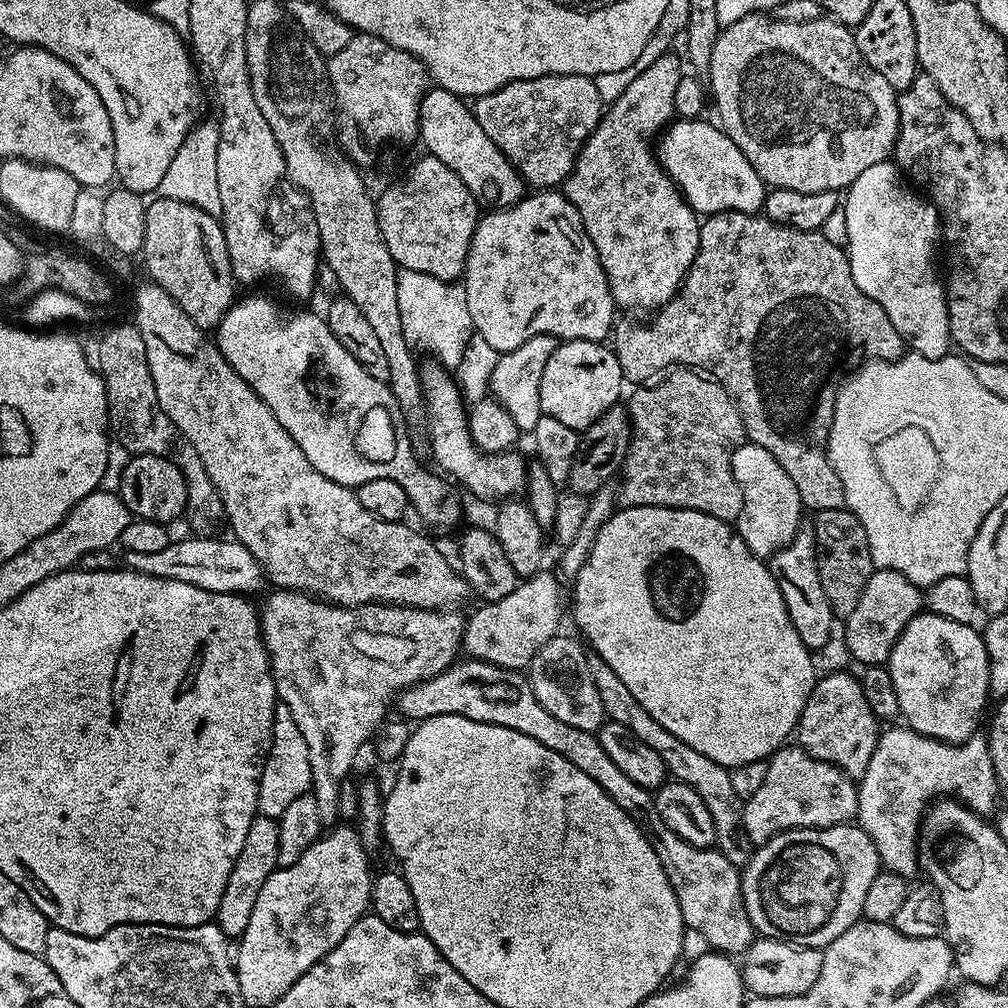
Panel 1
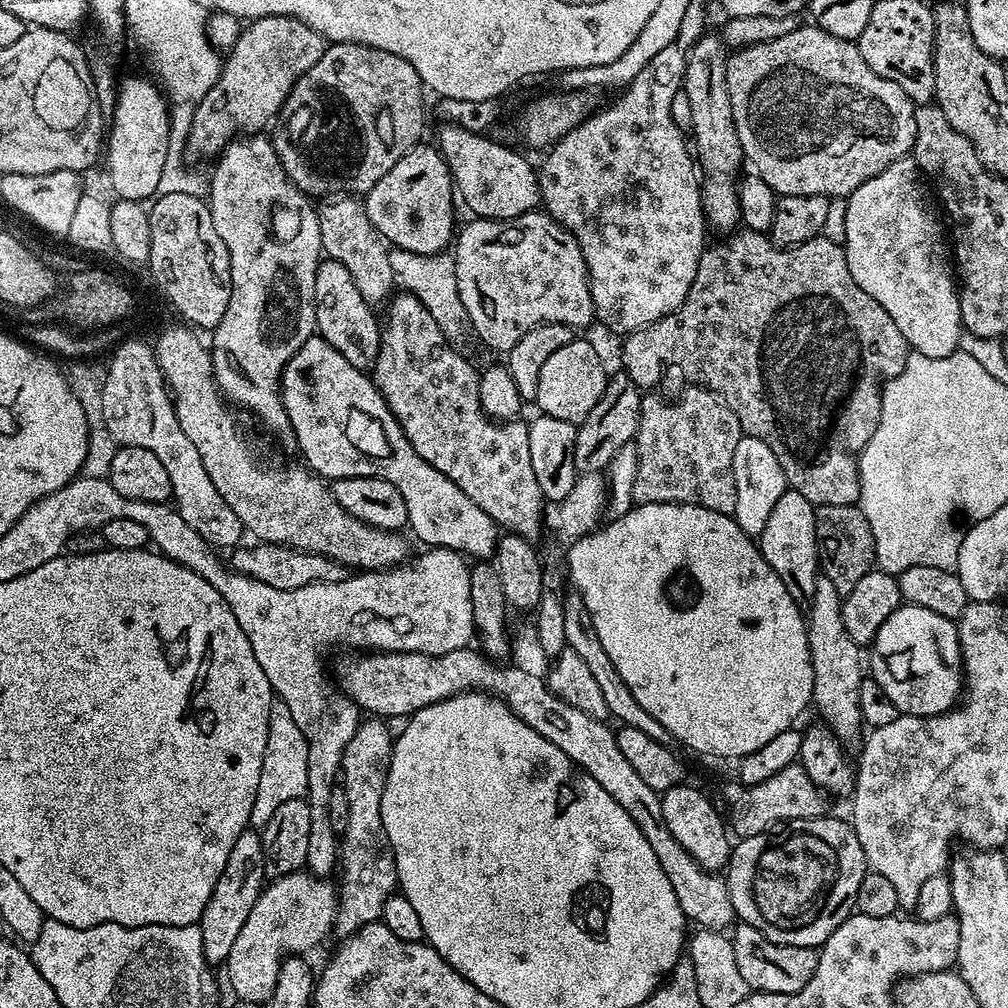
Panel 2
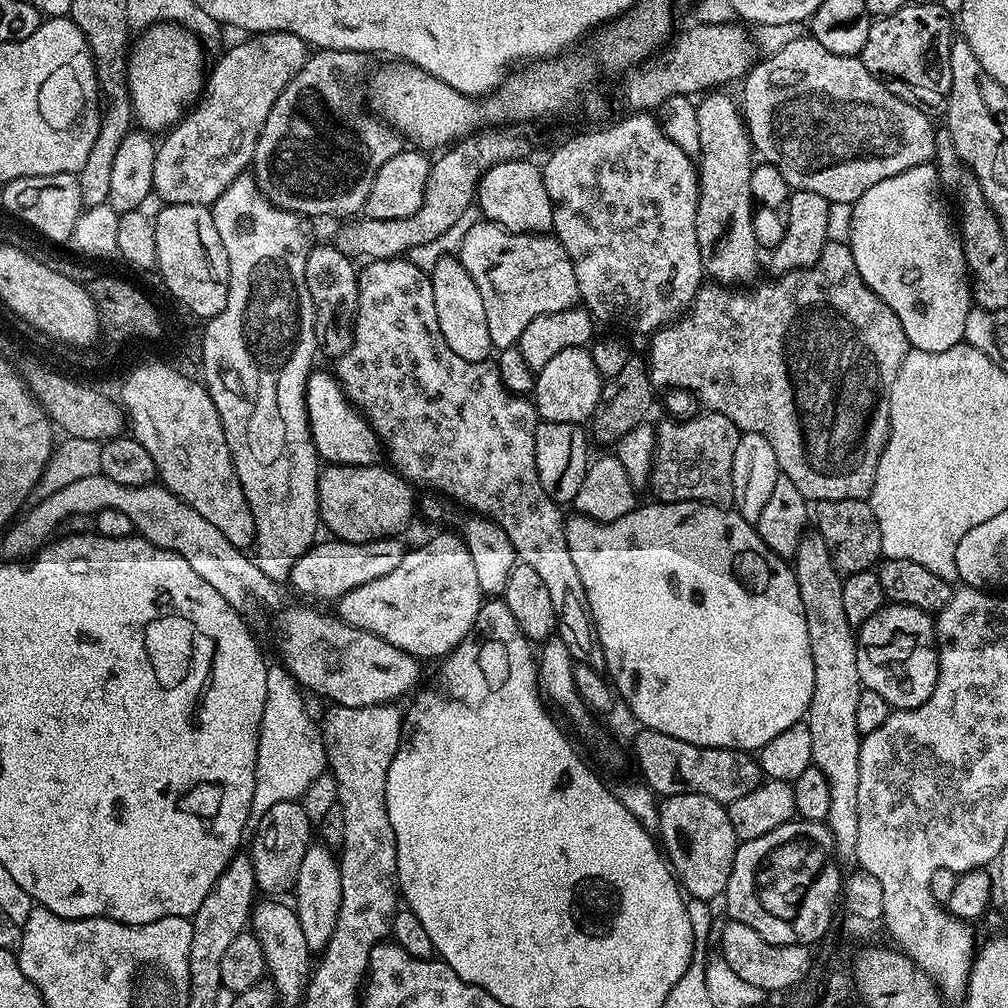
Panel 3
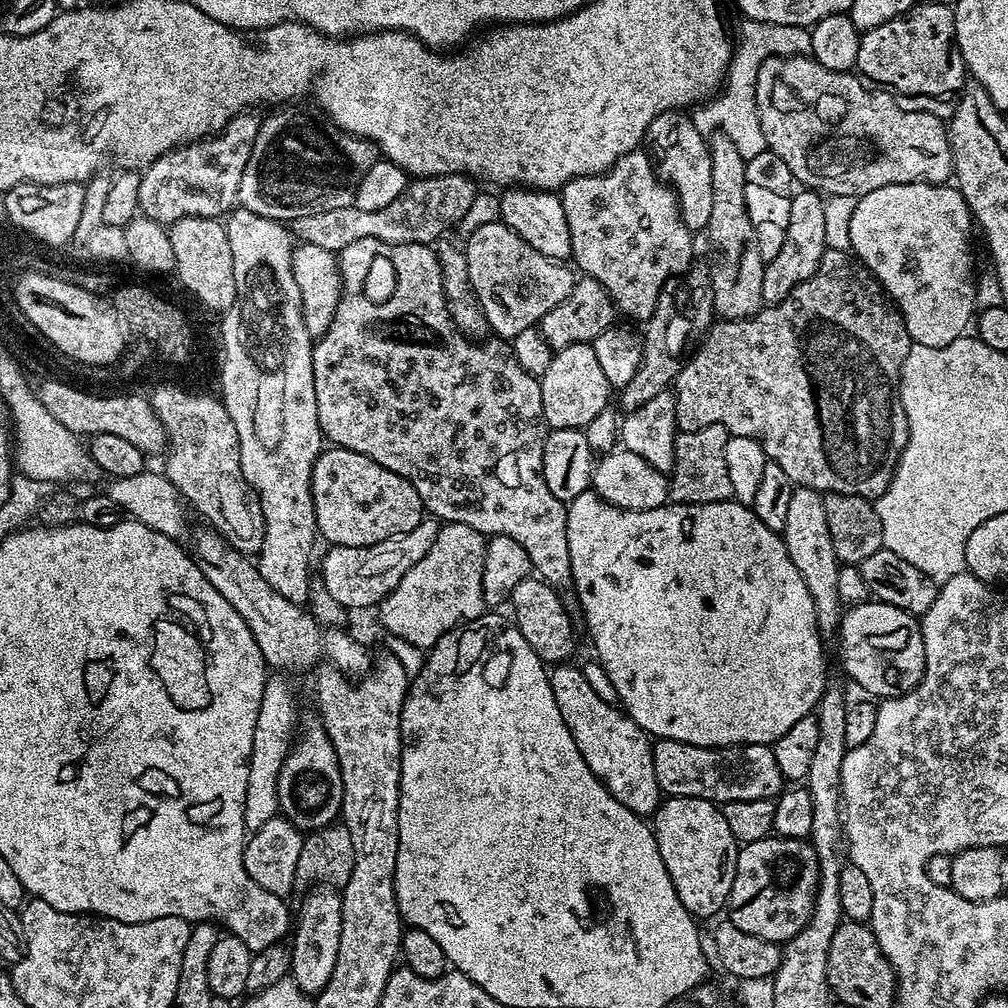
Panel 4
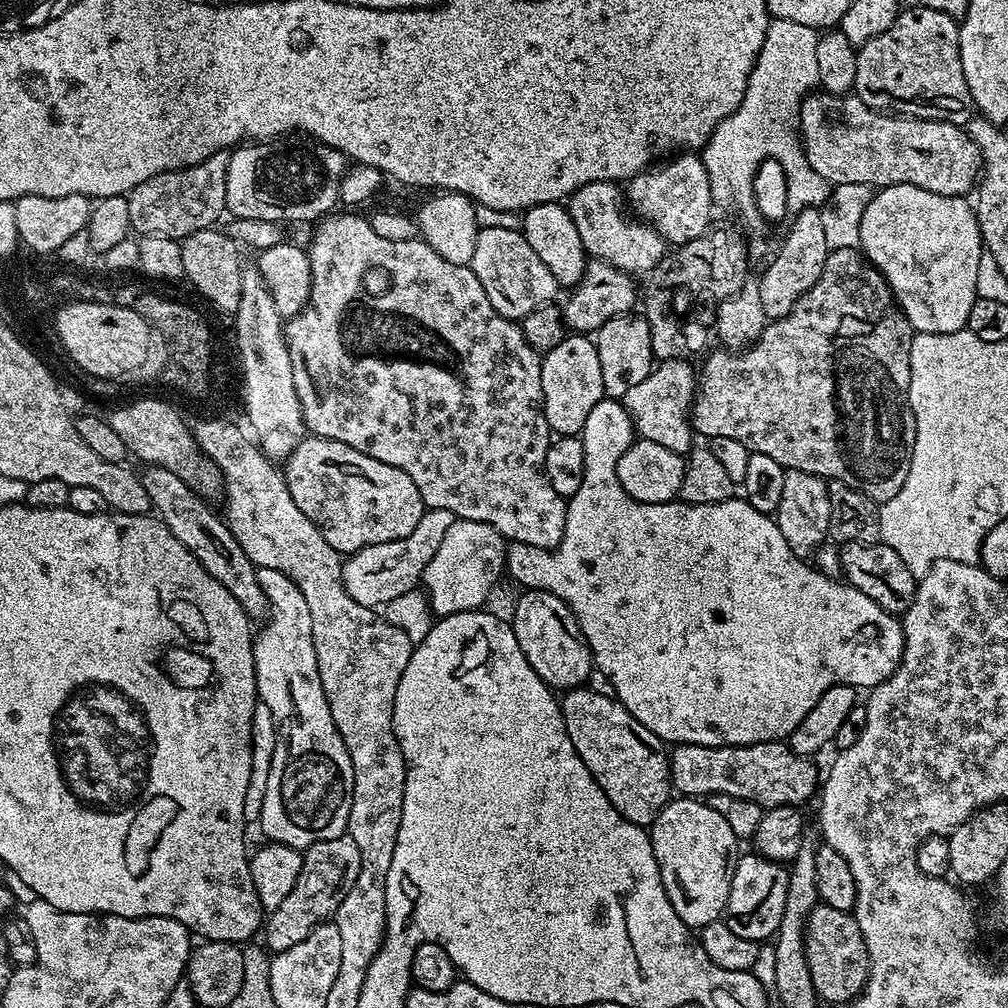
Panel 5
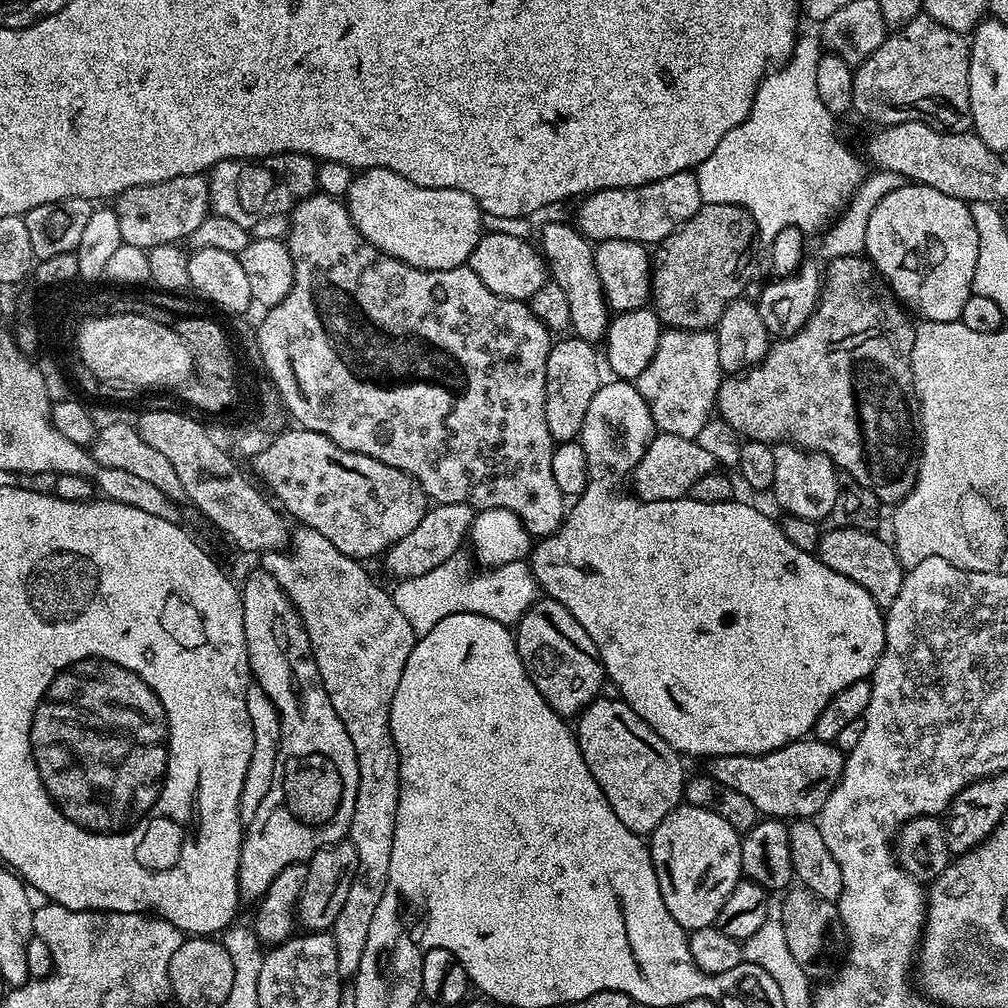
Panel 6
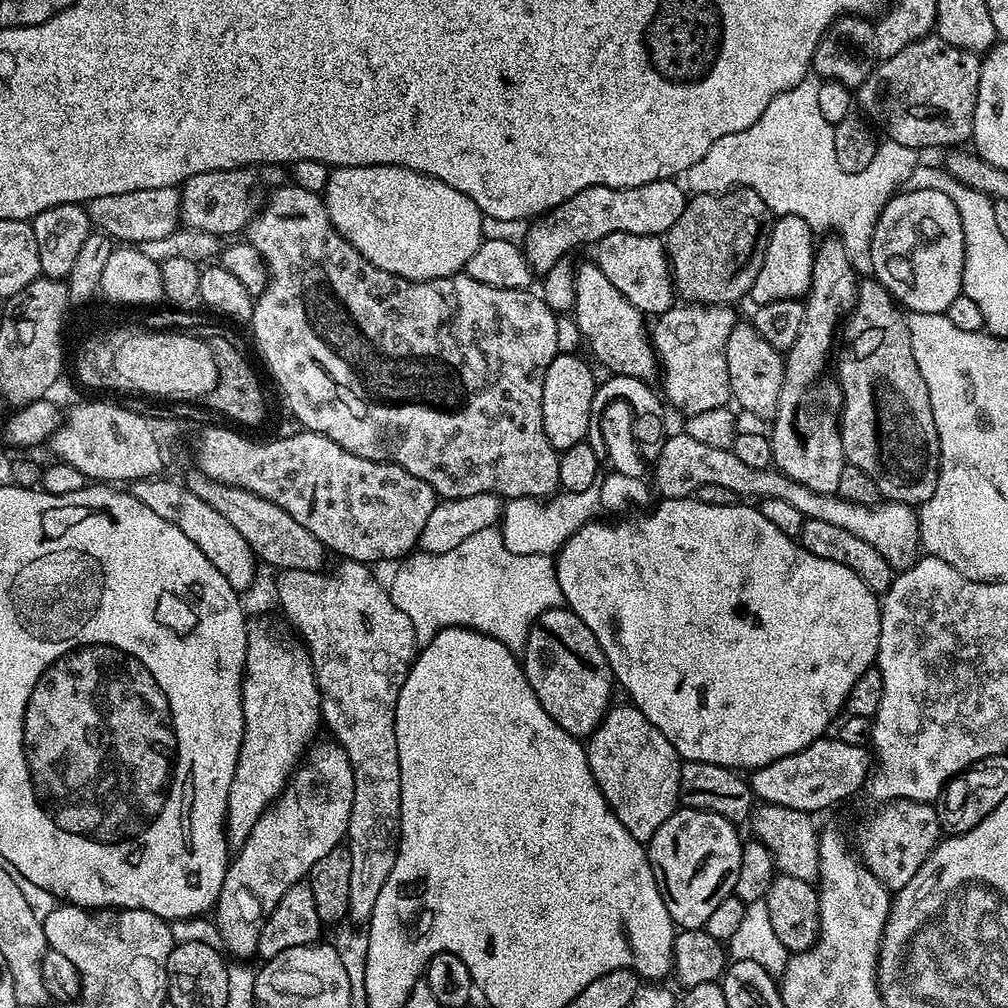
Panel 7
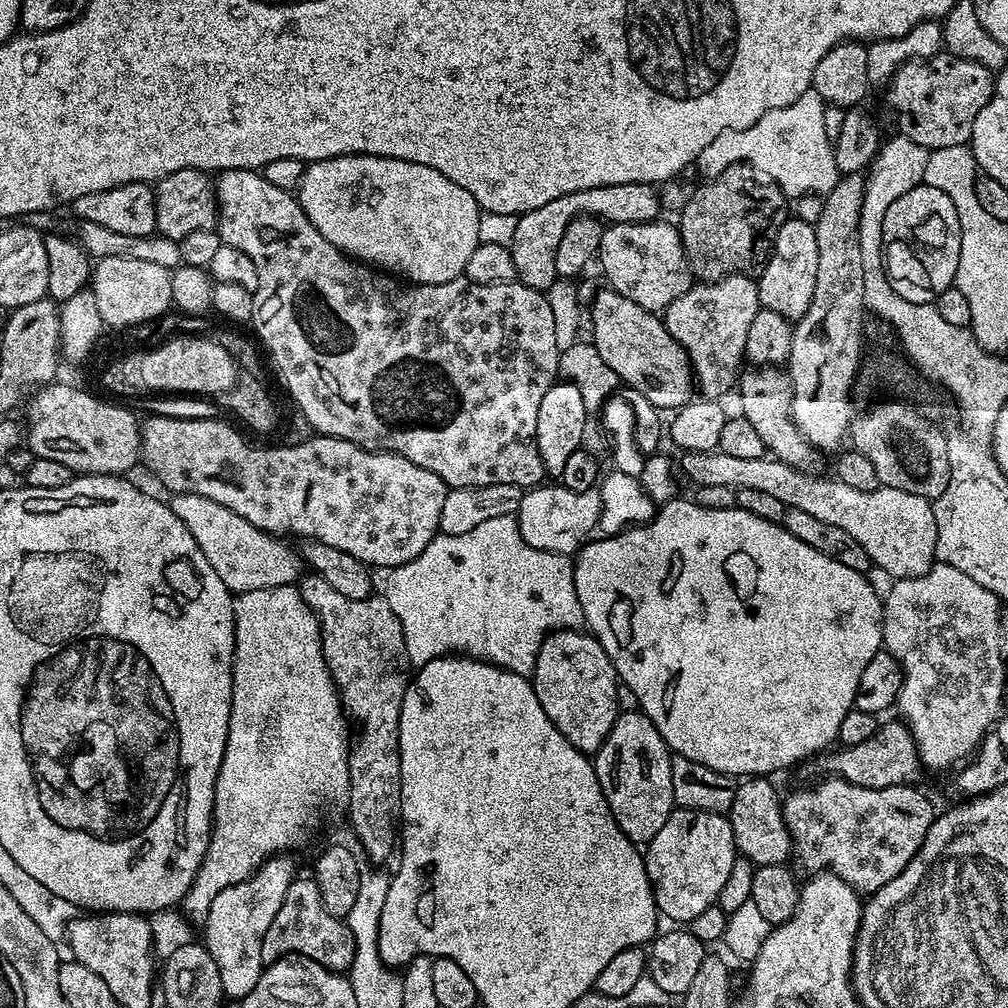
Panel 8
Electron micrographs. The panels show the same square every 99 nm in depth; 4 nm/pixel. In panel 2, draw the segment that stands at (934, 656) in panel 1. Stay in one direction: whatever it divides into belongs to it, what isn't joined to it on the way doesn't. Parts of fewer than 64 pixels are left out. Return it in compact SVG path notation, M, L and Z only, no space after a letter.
M901 603L884 622L870 645L872 657L867 657L871 679L886 690L890 702L905 716L942 716L957 707L962 692L962 657L960 639L956 633L956 624L947 620L934 610L922 610L922 606Z

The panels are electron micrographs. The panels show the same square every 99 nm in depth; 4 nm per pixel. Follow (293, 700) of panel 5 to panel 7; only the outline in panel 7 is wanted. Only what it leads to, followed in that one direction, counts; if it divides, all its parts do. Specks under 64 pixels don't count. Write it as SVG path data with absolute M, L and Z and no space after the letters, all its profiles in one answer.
M325 738L313 743L305 751L297 769L288 777L284 791L273 800L271 806L258 818L254 830L244 843L239 845L240 852L231 857L222 890L216 899L214 922L224 939L224 948L232 951L236 958L256 956L258 938L266 918L282 902L282 894L290 886L301 883L311 873L319 860L326 858L330 850L341 847L348 835L350 810L354 806L354 770L348 761L346 750L331 739Z

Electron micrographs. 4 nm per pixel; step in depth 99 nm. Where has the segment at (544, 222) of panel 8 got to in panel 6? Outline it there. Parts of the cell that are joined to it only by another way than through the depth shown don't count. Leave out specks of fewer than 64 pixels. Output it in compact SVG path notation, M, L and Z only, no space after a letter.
M689 170L633 188L602 188L598 192L589 192L579 204L574 224L588 241L629 240L656 246L695 215L702 201L695 171Z

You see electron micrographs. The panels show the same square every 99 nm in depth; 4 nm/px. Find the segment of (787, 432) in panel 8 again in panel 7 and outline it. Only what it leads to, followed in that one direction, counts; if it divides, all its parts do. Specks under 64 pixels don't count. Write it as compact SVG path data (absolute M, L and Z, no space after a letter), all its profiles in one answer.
M737 322L726 342L726 364L730 377L732 400L756 416L771 417L778 406L784 381L784 361L781 349L770 346L750 322Z

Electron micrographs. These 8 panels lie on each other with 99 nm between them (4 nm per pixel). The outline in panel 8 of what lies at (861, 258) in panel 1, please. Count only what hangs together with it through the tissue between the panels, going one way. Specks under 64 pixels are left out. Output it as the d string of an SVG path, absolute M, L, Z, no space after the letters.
M922 183L914 190L906 190L898 202L886 210L886 218L882 222L882 242L884 243L884 271L888 274L890 286L906 302L915 304L931 304L940 297L942 290L953 287L958 270L958 254L960 253L960 227L958 226L958 210L954 210L954 202L942 194L942 190L934 190L934 186Z

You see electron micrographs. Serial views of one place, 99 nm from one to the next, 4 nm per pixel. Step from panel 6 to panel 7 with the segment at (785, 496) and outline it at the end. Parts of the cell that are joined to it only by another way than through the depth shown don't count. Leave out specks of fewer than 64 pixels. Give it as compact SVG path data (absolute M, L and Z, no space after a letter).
M839 238L821 240L824 241L816 244L812 281L804 300L802 327L798 329L798 338L794 338L794 346L786 352L782 390L770 420L770 439L772 463L777 472L820 496L831 496L838 493L838 481L846 463L840 425L834 408L822 400L812 400L812 387L819 382L828 360L830 364L834 352L832 343L836 336L838 340L838 329L856 304L858 273Z

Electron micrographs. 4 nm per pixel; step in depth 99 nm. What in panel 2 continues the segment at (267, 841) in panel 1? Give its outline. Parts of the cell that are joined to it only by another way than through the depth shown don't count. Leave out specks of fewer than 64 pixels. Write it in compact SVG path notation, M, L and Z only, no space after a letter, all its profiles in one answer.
M245 830L238 842L234 842L234 850L230 850L230 858L226 858L226 866L214 886L214 894L210 902L206 902L206 910L202 910L198 921L202 930L202 950L209 964L219 966L227 961L250 910L254 910L254 902L258 902L265 887L264 842L261 833Z

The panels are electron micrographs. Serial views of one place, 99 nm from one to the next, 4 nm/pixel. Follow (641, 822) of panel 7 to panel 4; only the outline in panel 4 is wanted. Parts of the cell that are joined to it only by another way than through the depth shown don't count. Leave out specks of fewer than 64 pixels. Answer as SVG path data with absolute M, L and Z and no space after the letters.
M560 662L548 673L550 690L554 690L554 702L562 710L562 722L578 746L578 754L590 766L590 770L603 782L606 790L634 814L651 817L662 803L662 793L658 778L654 778L654 760L652 758L653 741L648 733L621 710L610 702L602 702L598 694L586 682L583 667L575 668L572 662Z

